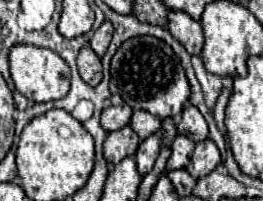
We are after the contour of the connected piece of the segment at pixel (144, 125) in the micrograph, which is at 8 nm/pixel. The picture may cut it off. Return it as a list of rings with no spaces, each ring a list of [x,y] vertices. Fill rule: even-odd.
[[[134,111],[132,119],[130,119],[130,127],[136,131],[136,135],[140,139],[146,139],[160,129],[160,117],[156,117],[148,111]]]

